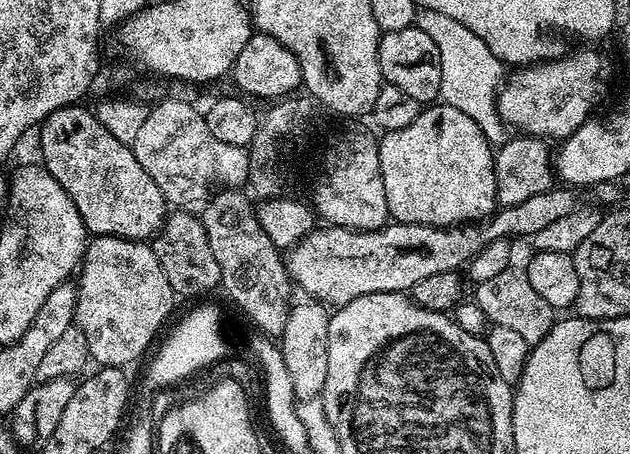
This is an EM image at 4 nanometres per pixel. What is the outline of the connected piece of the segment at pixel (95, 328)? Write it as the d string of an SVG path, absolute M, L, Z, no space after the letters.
M116 236L92 237L80 274L74 323L85 334L91 360L100 367L128 367L150 346L177 300L154 247Z

